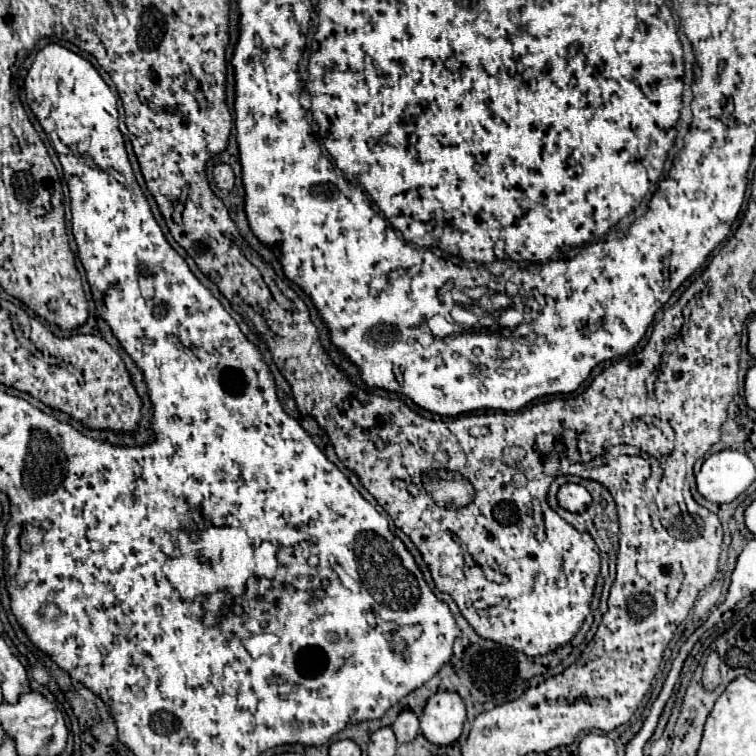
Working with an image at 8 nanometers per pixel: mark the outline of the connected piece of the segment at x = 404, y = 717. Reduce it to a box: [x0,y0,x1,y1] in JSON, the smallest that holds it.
[393,710,419,744]

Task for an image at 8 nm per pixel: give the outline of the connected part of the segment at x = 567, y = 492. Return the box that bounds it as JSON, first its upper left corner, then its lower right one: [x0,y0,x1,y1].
[557,484,591,512]

